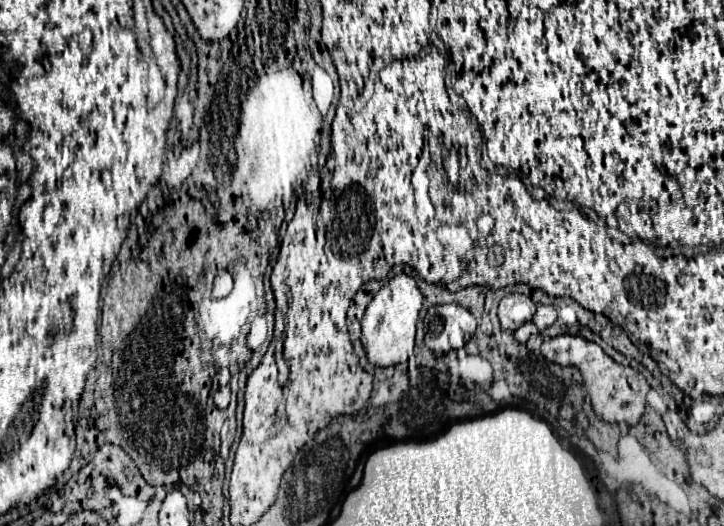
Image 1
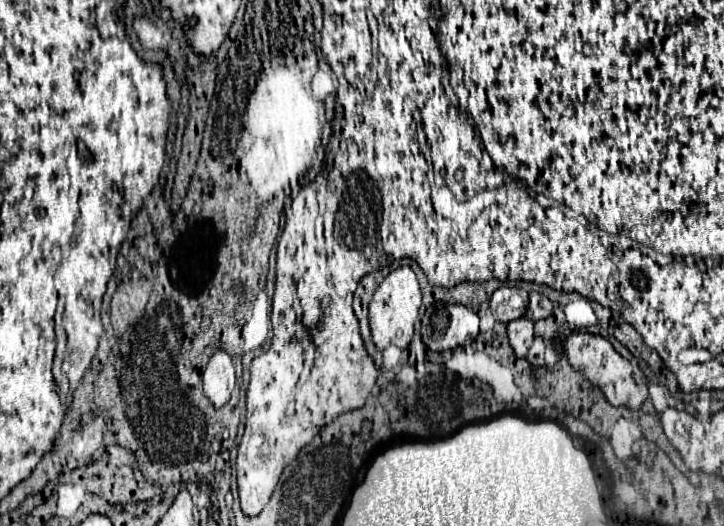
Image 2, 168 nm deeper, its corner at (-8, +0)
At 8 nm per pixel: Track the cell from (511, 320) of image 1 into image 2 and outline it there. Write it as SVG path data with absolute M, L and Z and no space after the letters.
M500 287L490 299L490 311L502 323L522 319L528 311L528 291L518 287Z

